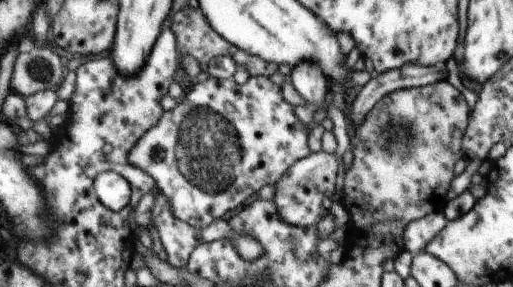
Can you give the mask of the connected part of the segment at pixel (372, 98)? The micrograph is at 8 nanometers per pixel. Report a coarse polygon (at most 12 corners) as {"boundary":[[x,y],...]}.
{"boundary":[[445,67],[371,75],[345,115],[357,127],[389,93],[447,81]]}

